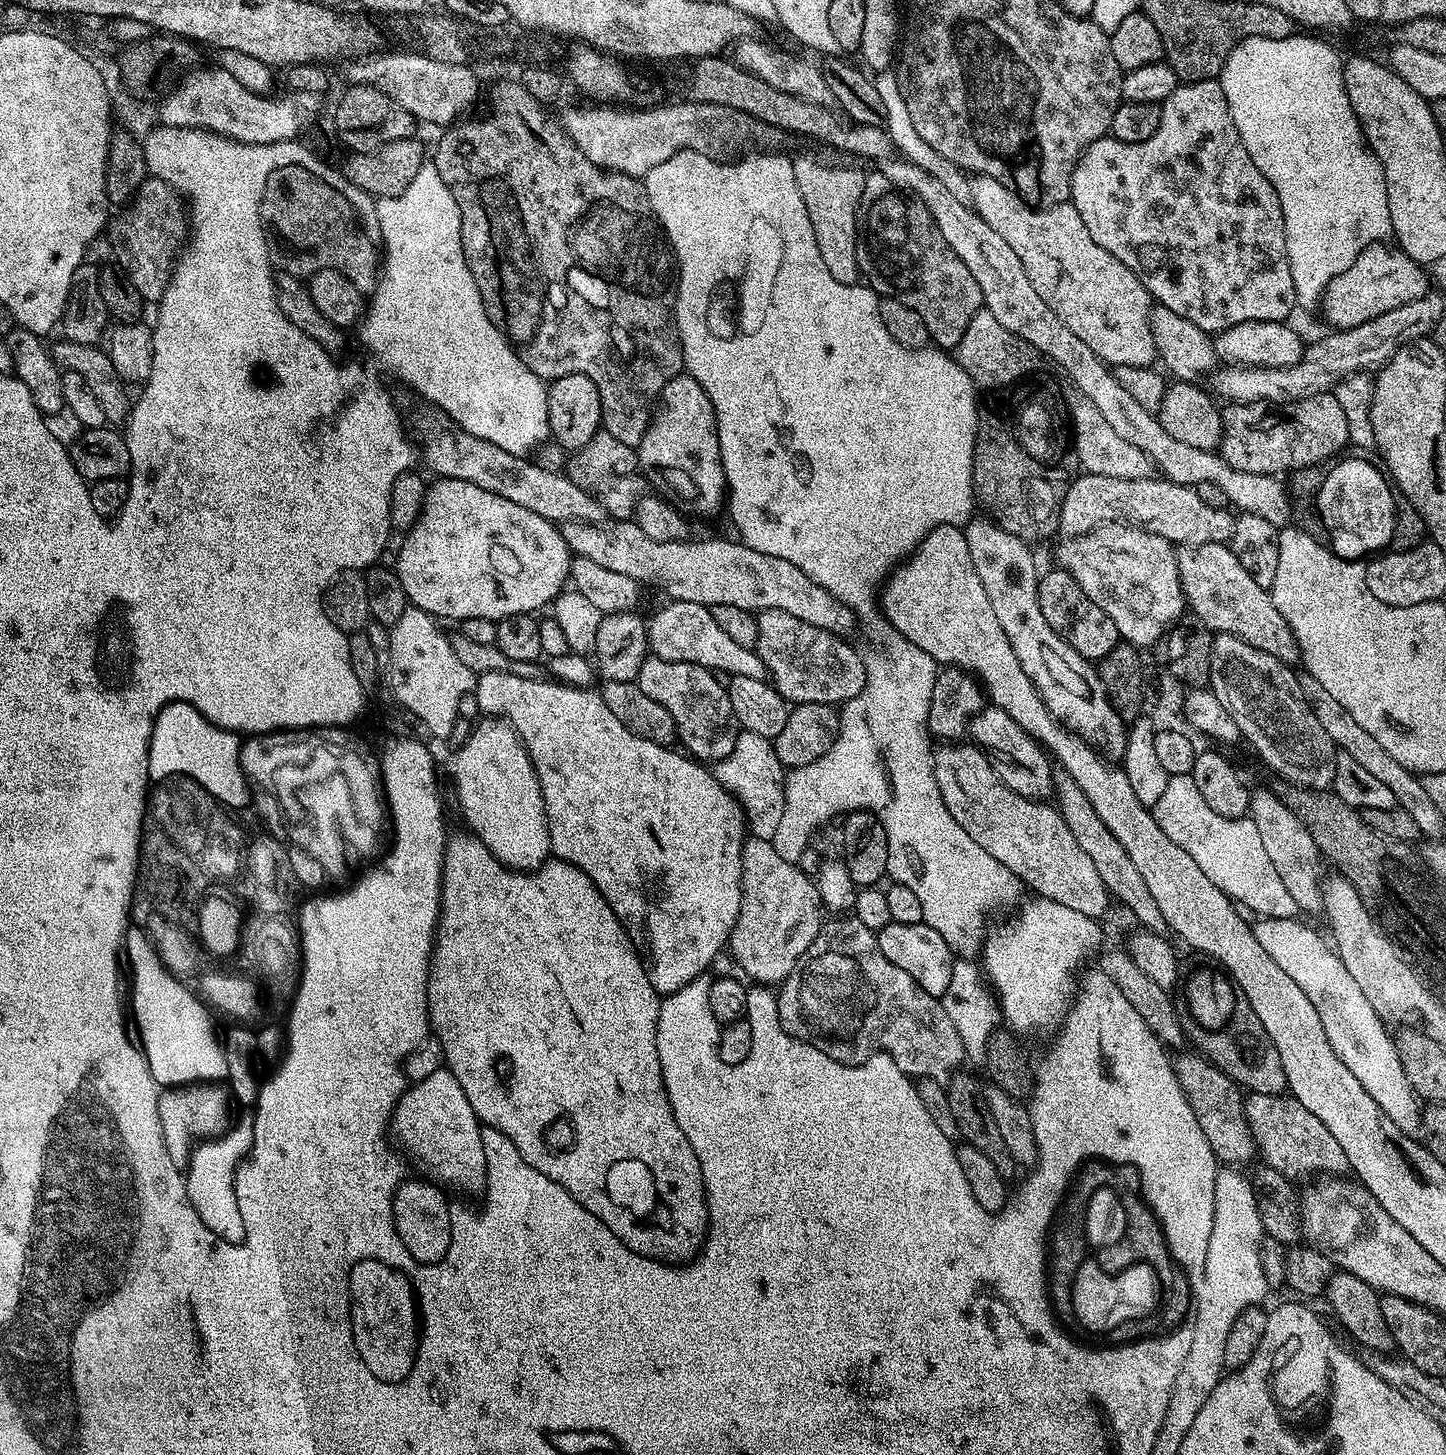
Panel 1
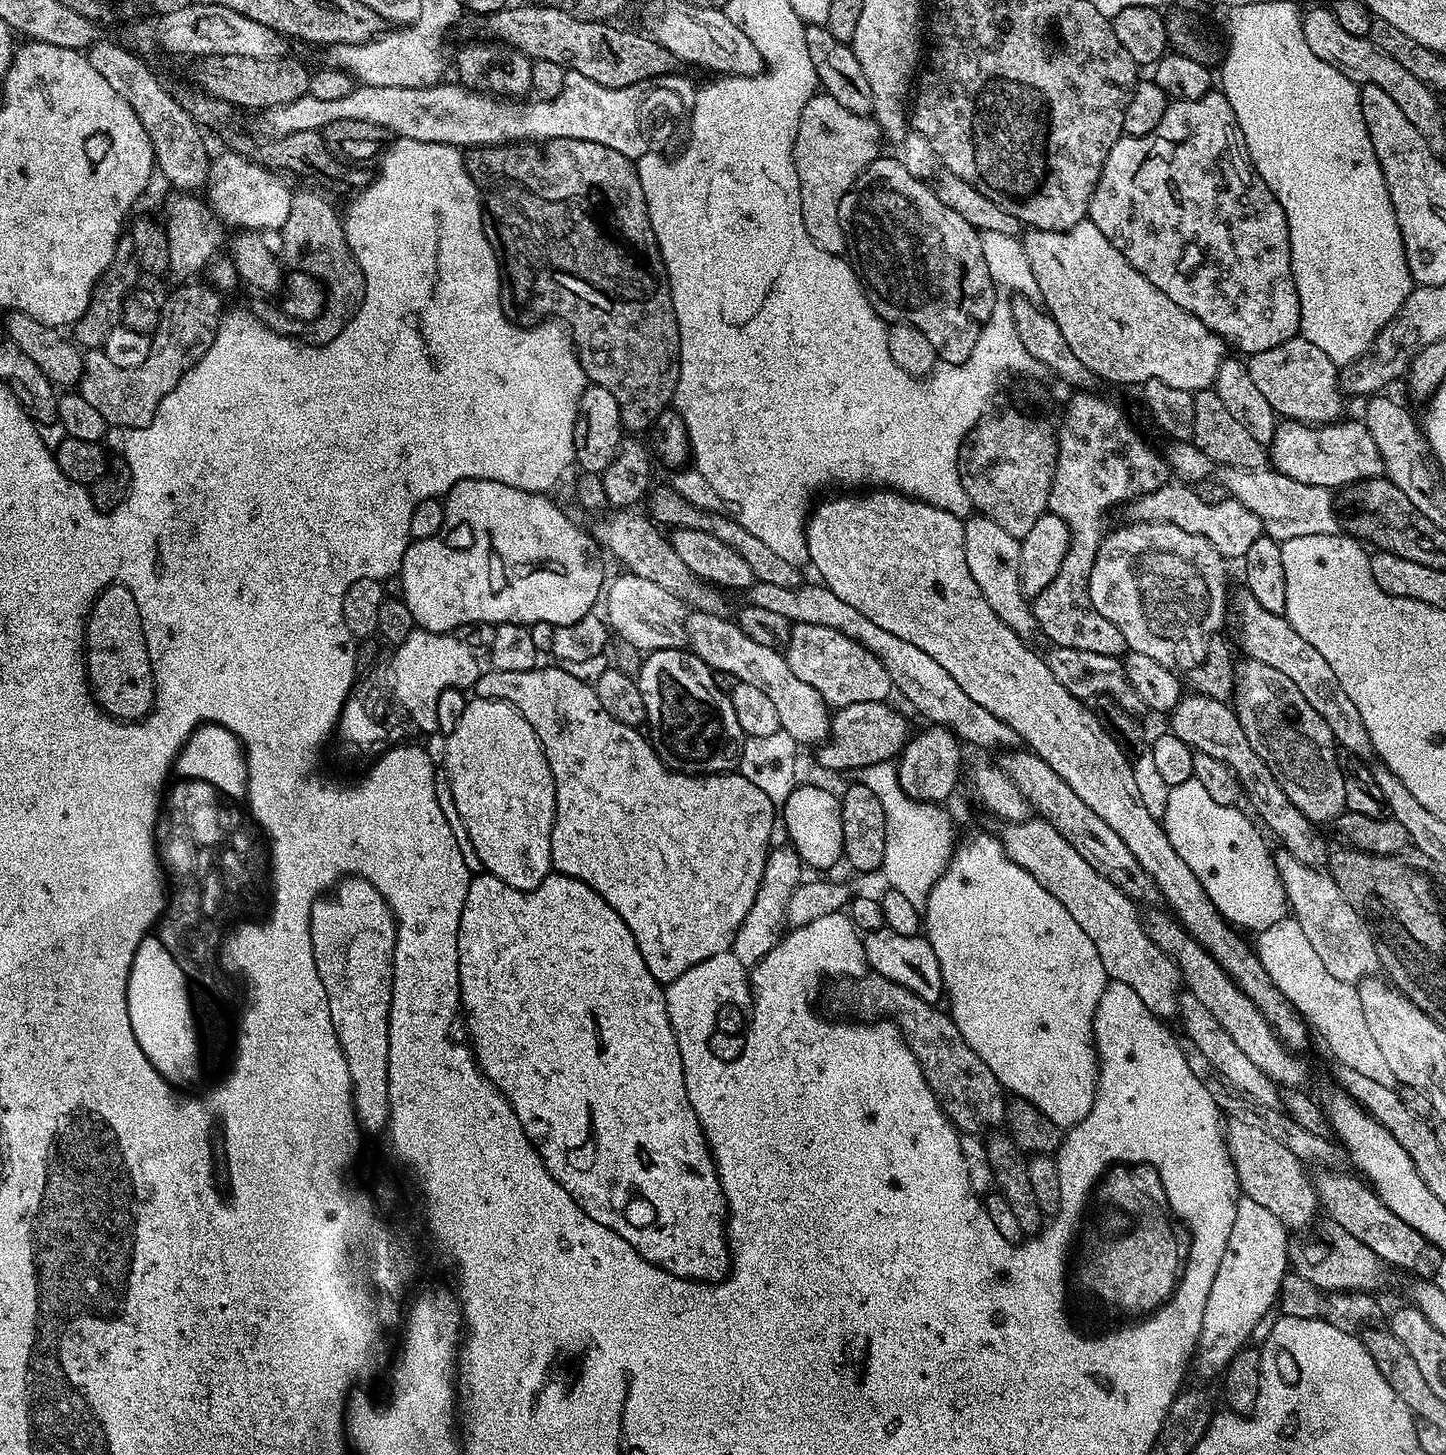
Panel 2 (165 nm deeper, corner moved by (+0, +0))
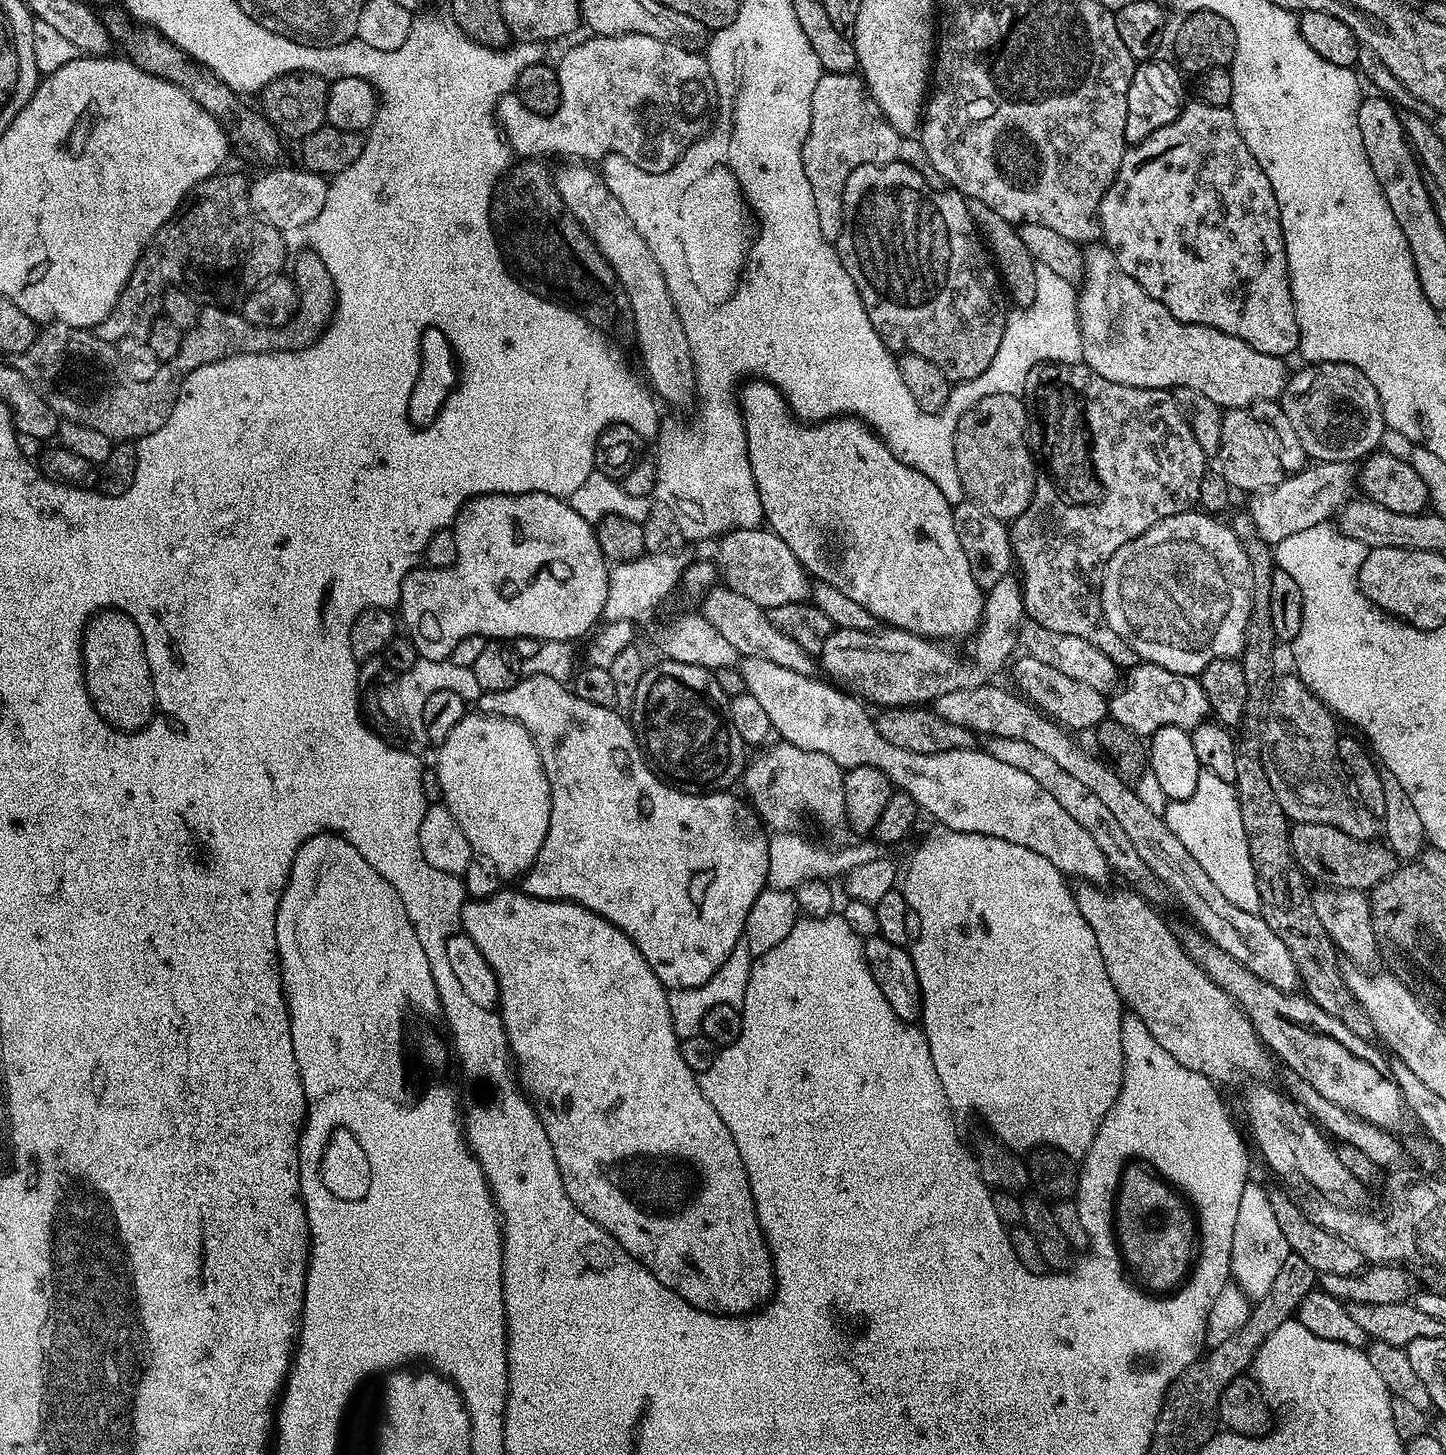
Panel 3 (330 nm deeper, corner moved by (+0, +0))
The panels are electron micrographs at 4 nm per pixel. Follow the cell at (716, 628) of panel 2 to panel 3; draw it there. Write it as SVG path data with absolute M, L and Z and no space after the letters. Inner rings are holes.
M745 656L739 661L738 667L745 679L747 691L754 698L758 698L758 703L766 709L773 733L783 743L793 744L802 750L818 750L818 754L834 758L834 762L838 762L838 766L845 770L858 766L874 766L874 770L882 770L882 774L886 774L893 789L909 796L921 813L929 812L936 819L933 821L937 825L959 832L986 834L1002 838L1006 842L1014 842L1018 846L1026 846L1026 850L1042 854L1042 858L1049 860L1065 875L1080 876L1076 878L1097 886L1107 885L1108 876L1110 877L1108 859L1106 854L1102 854L1102 850L1098 850L1098 842L1094 842L1090 833L1082 830L1082 826L1078 826L1078 822L1074 822L1074 818L1070 818L1070 814L1066 814L1066 810L1058 806L1057 800L1046 794L1046 790L1042 790L1042 786L1038 786L1034 778L1030 778L1030 774L1017 770L1006 762L998 762L998 758L979 747L950 749L938 754L918 754L911 750L902 750L901 747L886 742L886 738L878 734L873 713L868 713L863 708L865 705L855 695L847 691L839 692L835 683L823 684L816 676L796 674L786 666L766 662L766 658Z

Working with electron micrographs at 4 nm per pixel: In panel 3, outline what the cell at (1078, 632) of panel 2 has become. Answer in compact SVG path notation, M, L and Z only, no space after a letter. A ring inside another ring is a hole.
M1045 362L1036 364L1026 374L1026 386L1022 393L1024 407L1028 409L1028 427L1031 439L1038 449L1038 467L1036 469L1036 485L1030 506L1016 520L1011 521L1008 537L1012 543L1012 554L1015 567L1018 569L1018 579L1024 590L1024 614L1027 619L1038 622L1038 626L1046 626L1046 630L1055 630L1058 634L1074 634L1074 638L1086 638L1102 654L1106 654L1116 663L1117 669L1127 670L1141 663L1140 655L1125 642L1104 621L1104 611L1100 601L1100 587L1104 581L1104 568L1108 559L1126 542L1138 538L1150 526L1162 522L1179 512L1186 512L1197 507L1198 486L1206 469L1206 457L1202 446L1198 446L1198 438L1194 438L1194 430L1186 422L1182 410L1178 410L1175 395L1167 388L1139 388L1138 386L1122 385L1110 382L1110 378L1102 378L1102 374L1094 374L1088 365L1058 364Z

